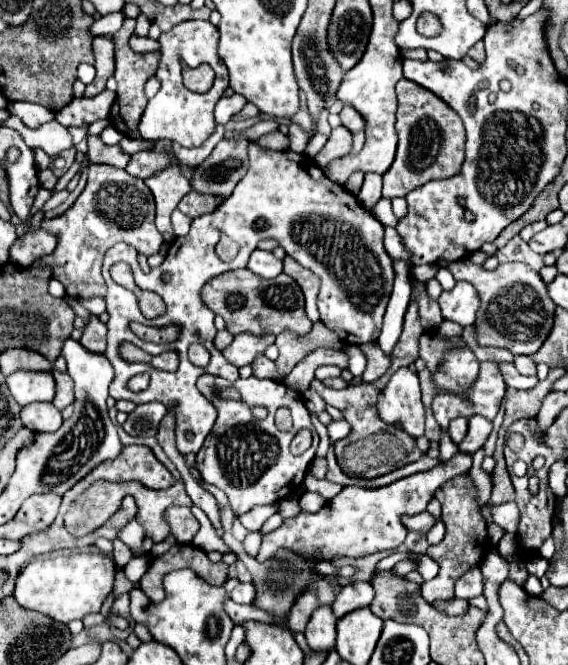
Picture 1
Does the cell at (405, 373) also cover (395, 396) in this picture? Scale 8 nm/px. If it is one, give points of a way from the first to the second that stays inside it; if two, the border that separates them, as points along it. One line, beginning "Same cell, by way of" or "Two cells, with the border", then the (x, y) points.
Same cell, by way of (392, 393)

